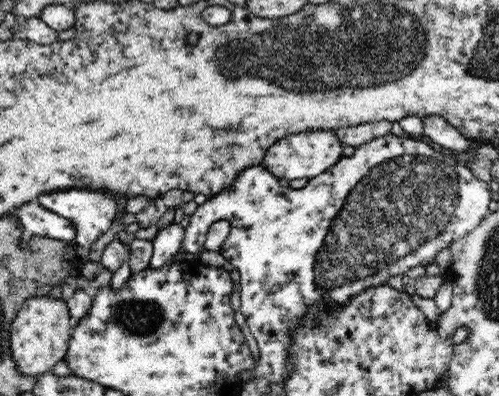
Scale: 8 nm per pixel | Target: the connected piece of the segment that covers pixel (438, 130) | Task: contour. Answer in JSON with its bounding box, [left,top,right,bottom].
[423,115,470,151]

